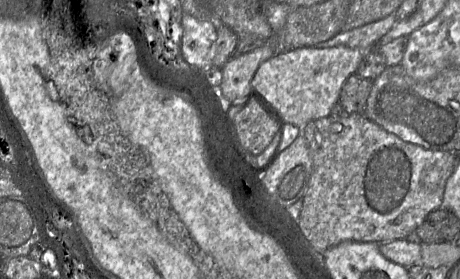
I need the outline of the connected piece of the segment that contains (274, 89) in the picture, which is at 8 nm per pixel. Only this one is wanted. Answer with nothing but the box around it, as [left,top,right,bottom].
[251,46,367,128]

